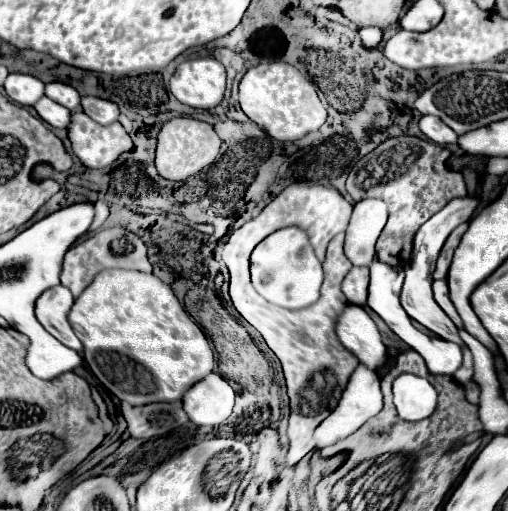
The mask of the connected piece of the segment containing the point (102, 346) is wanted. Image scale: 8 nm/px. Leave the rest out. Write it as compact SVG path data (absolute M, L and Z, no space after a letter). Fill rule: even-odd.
M102 270L68 314L84 346L84 360L98 382L132 406L174 402L214 370L214 352L200 326L186 314L172 288L154 274Z

